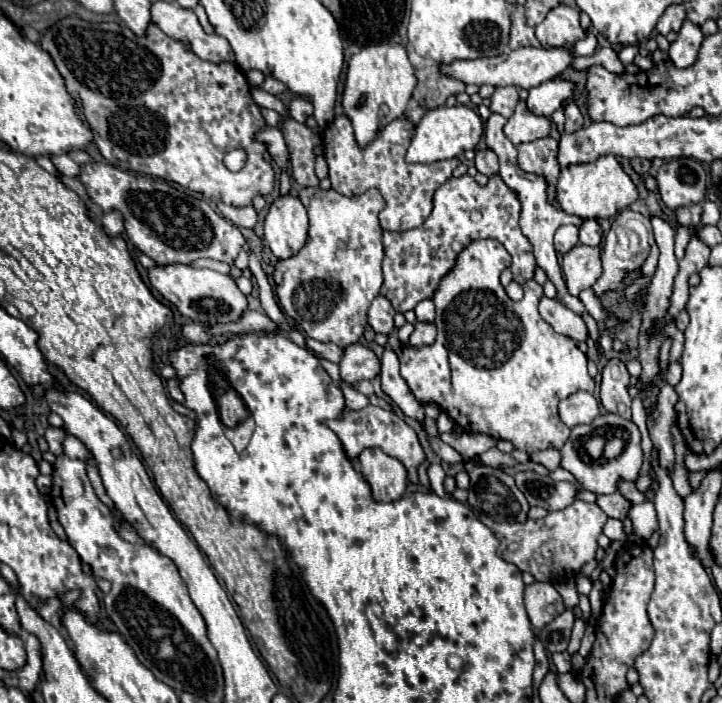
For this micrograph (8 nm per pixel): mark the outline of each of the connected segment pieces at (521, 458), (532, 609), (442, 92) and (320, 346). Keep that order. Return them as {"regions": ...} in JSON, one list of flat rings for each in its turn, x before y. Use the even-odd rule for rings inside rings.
{"regions":[[[496,447,488,449,486,453,478,455,478,459,482,459,484,465,490,465,490,467,498,467,498,465,518,465,518,463,526,463,528,461,528,453,524,451,514,451,514,453,502,453,498,451]],[[532,583,526,587,524,593,526,611,530,617,530,623,534,629,542,629,546,623,550,623,554,617,566,611,566,605,552,583]],[[434,63,424,69,416,69,416,79,418,85,414,89,414,99,422,107,430,109,440,107,446,103,450,95,458,95,464,91,462,81,454,81,452,77,442,77,442,73,438,73,438,67]],[[306,337,306,339,308,339,308,347,312,347,318,355,322,355,324,359,328,359,332,363,340,363,340,359,344,355,344,349,342,347,338,347,334,343,320,343,320,341,314,341,310,337]]]}

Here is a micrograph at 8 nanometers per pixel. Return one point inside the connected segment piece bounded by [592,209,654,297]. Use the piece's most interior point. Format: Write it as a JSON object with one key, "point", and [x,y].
{"point":[628,242]}

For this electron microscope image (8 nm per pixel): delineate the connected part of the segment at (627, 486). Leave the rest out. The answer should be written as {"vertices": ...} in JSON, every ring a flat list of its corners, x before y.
{"vertices":[[620,479,618,481,618,493,624,499,628,499,632,505,646,501,646,493,642,493,642,491,636,489,636,481,624,481,624,479]]}

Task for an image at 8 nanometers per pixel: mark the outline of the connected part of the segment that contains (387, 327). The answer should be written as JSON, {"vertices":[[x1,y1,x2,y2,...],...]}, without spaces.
{"vertices":[[378,295,368,309,368,325,374,333,390,335,394,331,394,315,396,315,396,311,390,305,390,301,386,301,386,297]]}

